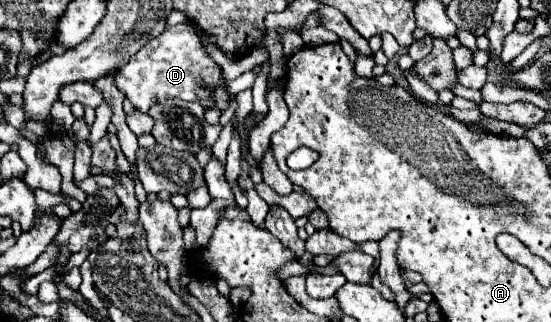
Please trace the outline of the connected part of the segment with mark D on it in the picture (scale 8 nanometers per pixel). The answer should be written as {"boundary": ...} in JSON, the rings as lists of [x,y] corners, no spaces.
{"boundary":[[[179,23],[167,27],[161,35],[151,39],[139,53],[135,53],[127,65],[115,73],[117,89],[135,105],[137,111],[149,113],[155,103],[179,97],[185,101],[197,101],[203,109],[215,107],[211,93],[225,85],[225,75],[221,65],[217,65],[207,53],[199,33],[189,23]]]}

